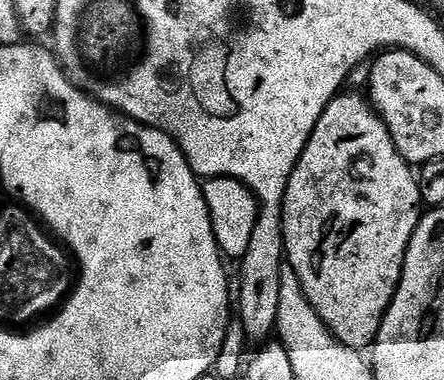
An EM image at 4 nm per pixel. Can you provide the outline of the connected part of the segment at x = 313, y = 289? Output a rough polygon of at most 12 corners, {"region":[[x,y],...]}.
{"region":[[340,92],[287,181],[286,265],[374,347],[423,197]]}

